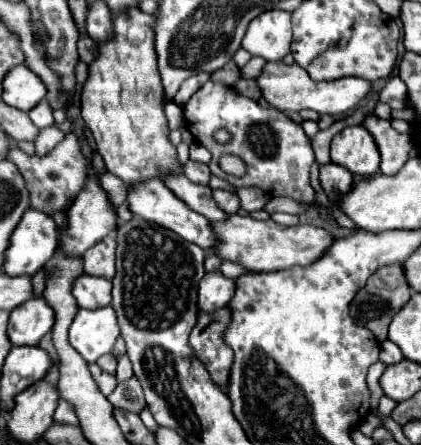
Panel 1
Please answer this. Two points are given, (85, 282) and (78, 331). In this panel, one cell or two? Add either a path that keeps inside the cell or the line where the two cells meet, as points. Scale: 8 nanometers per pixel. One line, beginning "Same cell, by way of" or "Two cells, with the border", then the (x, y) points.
Two cells, with the border (78, 308), (96, 310), (110, 305)

